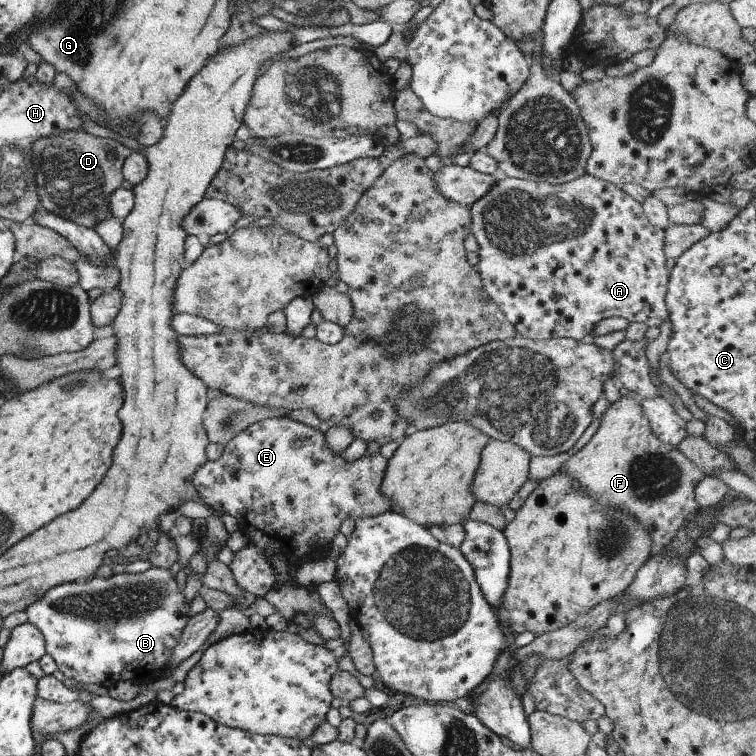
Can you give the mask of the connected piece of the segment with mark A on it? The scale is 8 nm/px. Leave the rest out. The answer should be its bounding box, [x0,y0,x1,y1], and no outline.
[469,175,668,341]

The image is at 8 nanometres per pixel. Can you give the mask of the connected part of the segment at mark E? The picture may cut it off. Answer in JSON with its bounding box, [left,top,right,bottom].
[193,416,391,597]

